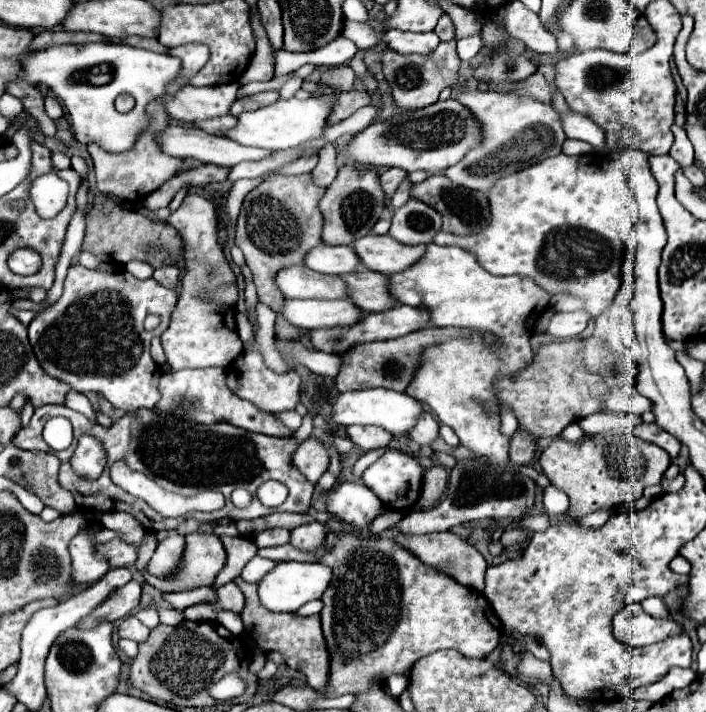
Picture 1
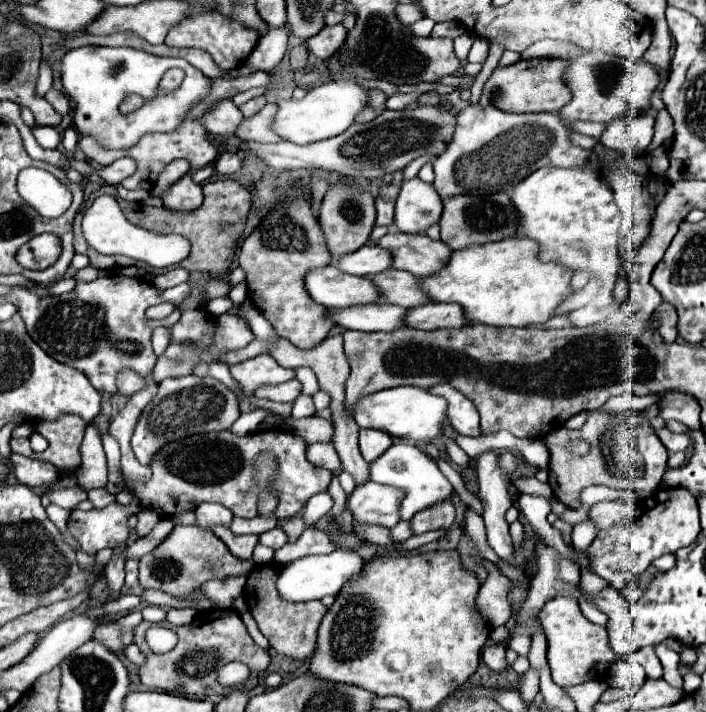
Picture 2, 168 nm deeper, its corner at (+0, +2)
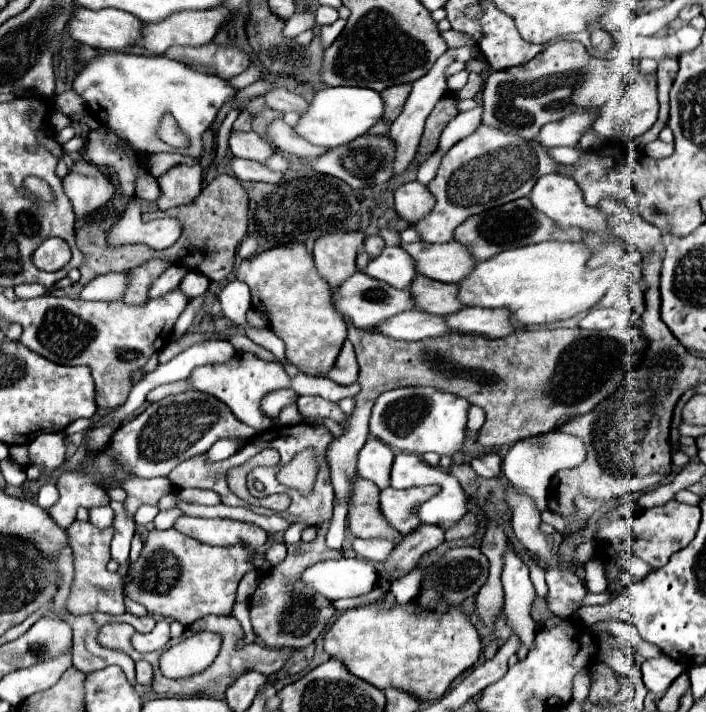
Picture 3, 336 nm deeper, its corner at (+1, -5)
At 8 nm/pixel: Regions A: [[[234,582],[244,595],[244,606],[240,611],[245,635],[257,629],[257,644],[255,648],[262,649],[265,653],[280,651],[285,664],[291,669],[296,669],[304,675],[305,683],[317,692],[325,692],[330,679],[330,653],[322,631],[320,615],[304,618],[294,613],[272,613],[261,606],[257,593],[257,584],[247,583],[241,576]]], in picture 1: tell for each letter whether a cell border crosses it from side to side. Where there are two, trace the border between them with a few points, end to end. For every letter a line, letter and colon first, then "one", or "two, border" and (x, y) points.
A: one

